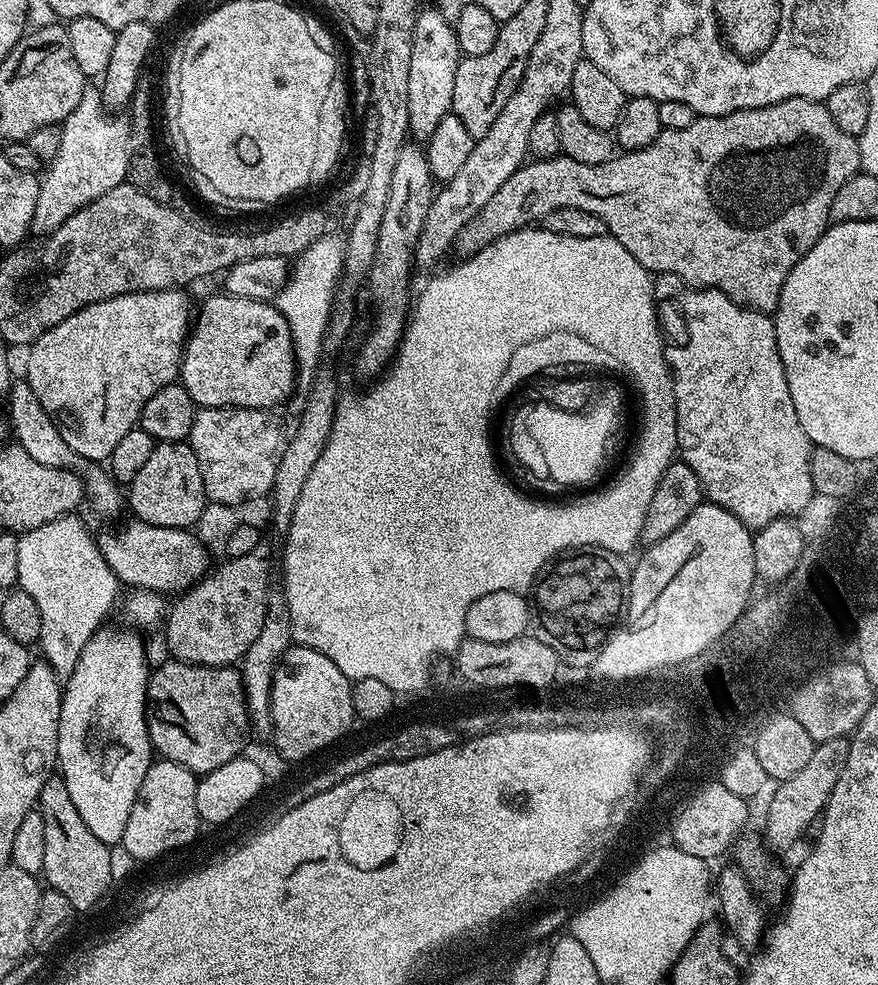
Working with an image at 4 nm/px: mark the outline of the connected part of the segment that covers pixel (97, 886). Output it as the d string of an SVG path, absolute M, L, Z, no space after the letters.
M60 774L49 776L42 786L38 810L46 829L46 862L42 876L46 884L48 879L47 887L64 895L77 913L94 907L96 903L99 905L105 899L103 896L108 887L114 884L110 870L111 847L103 844L86 826Z

